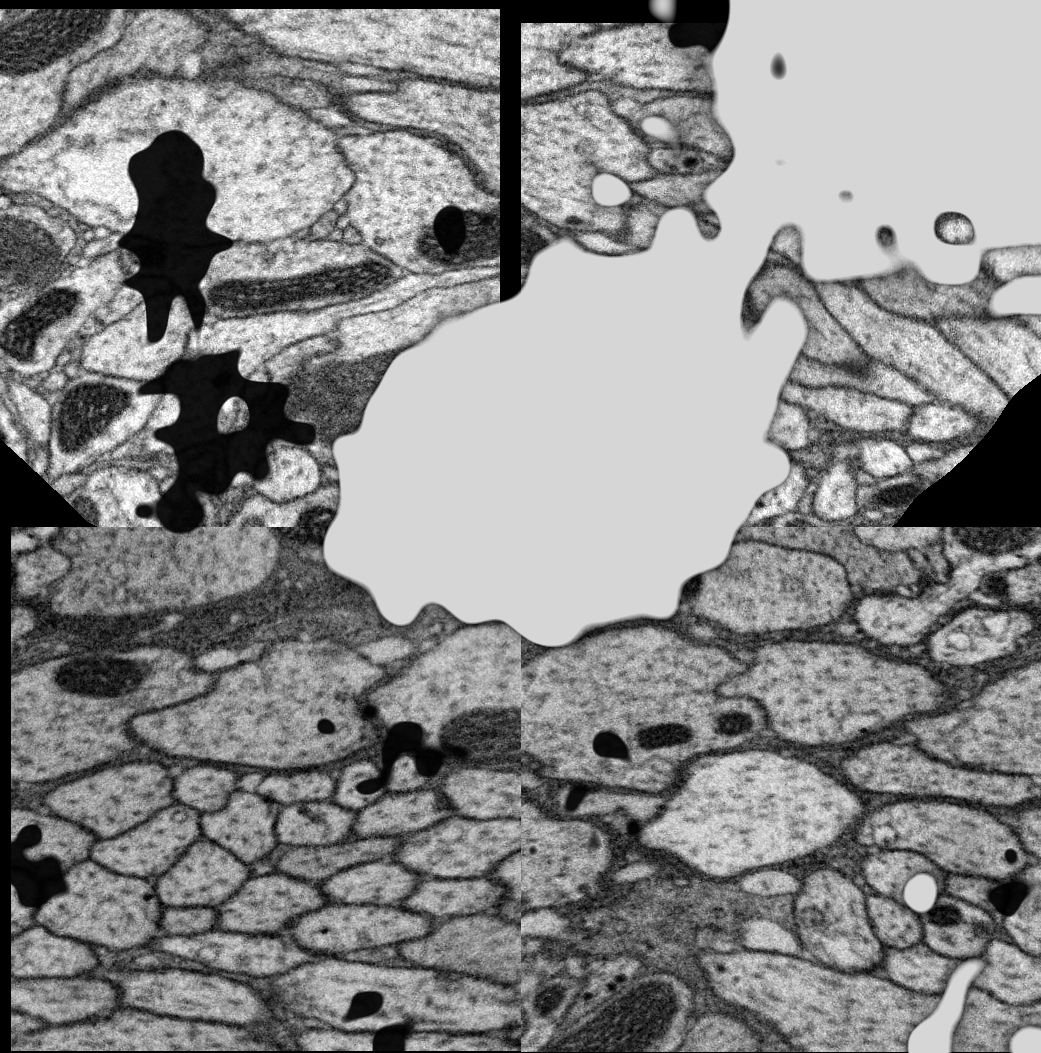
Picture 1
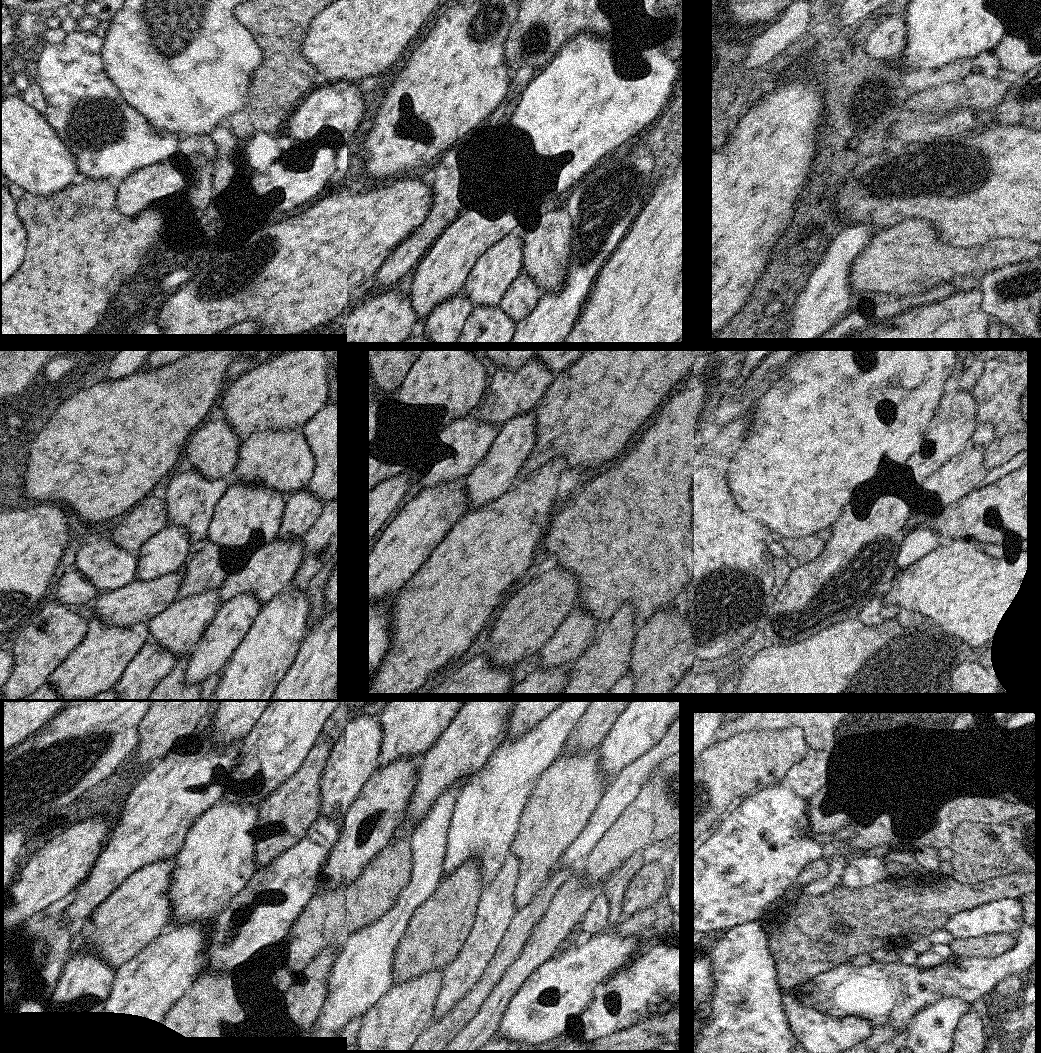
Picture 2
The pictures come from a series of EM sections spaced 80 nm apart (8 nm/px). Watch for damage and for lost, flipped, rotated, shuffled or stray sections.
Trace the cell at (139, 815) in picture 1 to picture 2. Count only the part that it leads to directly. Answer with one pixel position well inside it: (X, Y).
(287, 393)

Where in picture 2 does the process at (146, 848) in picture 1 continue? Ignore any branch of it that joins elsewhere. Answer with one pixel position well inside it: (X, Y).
(279, 460)

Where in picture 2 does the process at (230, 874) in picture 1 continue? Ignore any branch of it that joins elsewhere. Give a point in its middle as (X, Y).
(246, 517)

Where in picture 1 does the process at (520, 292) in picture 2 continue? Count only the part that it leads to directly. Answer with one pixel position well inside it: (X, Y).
(896, 926)

